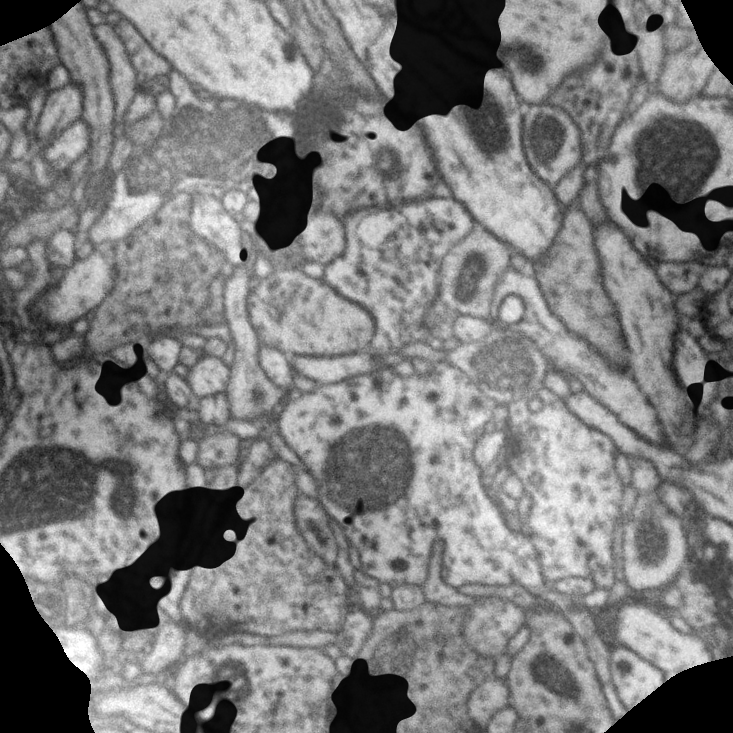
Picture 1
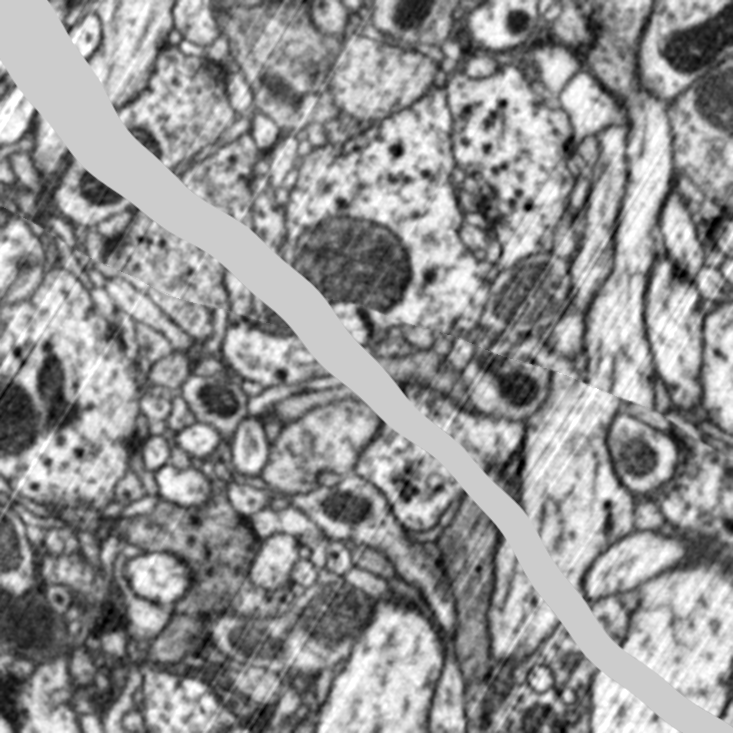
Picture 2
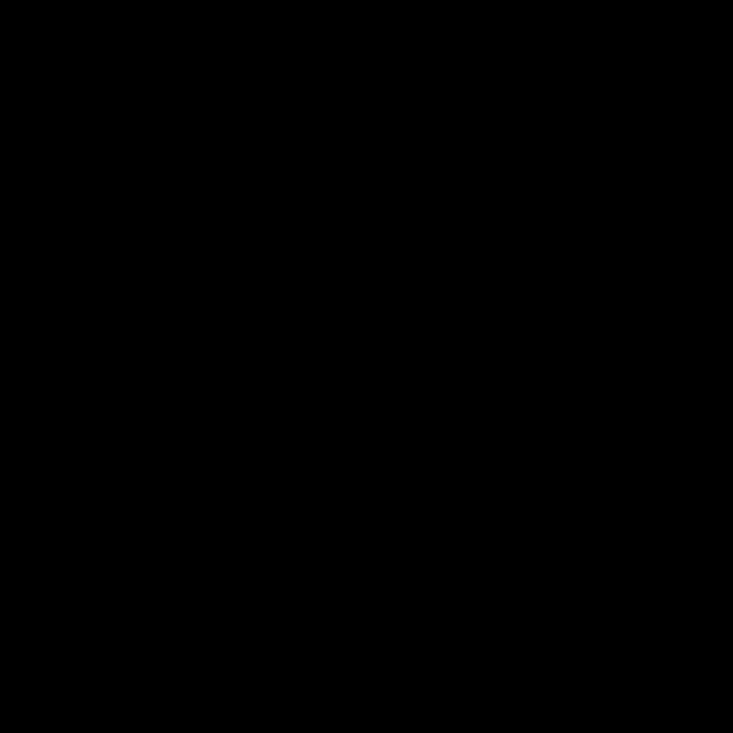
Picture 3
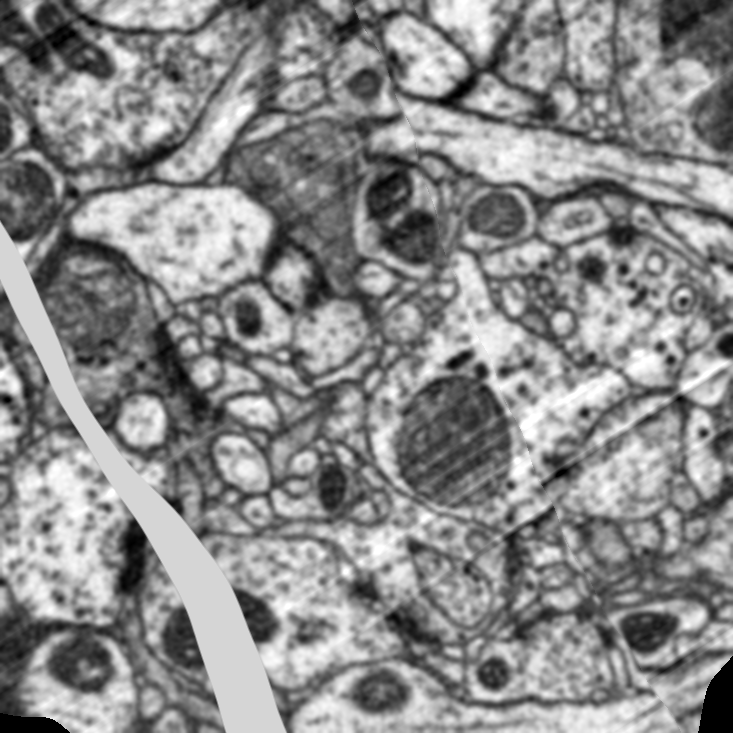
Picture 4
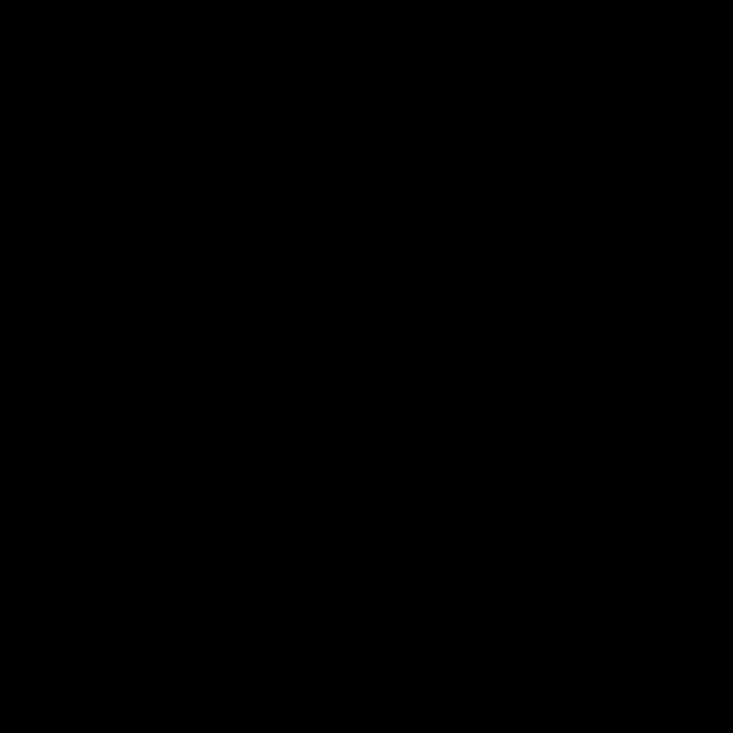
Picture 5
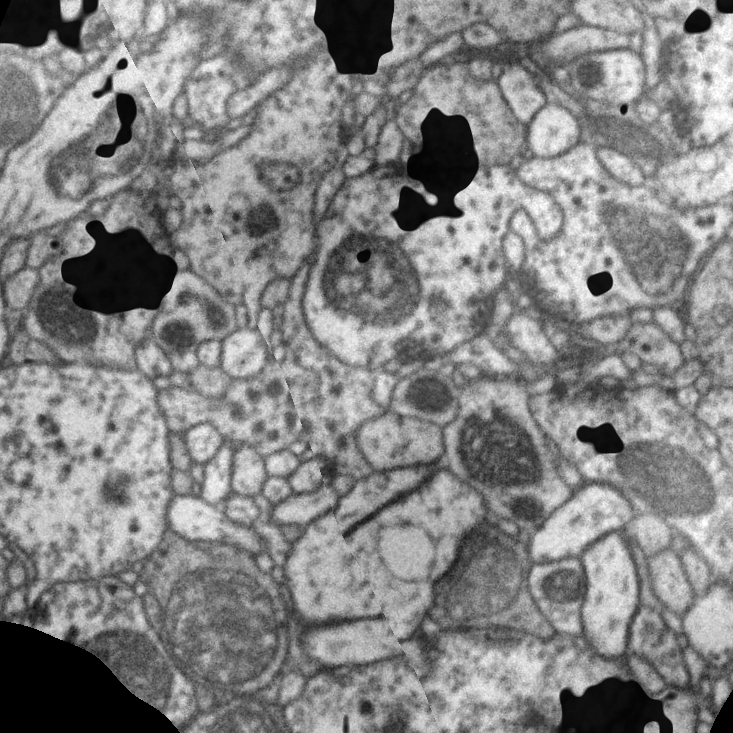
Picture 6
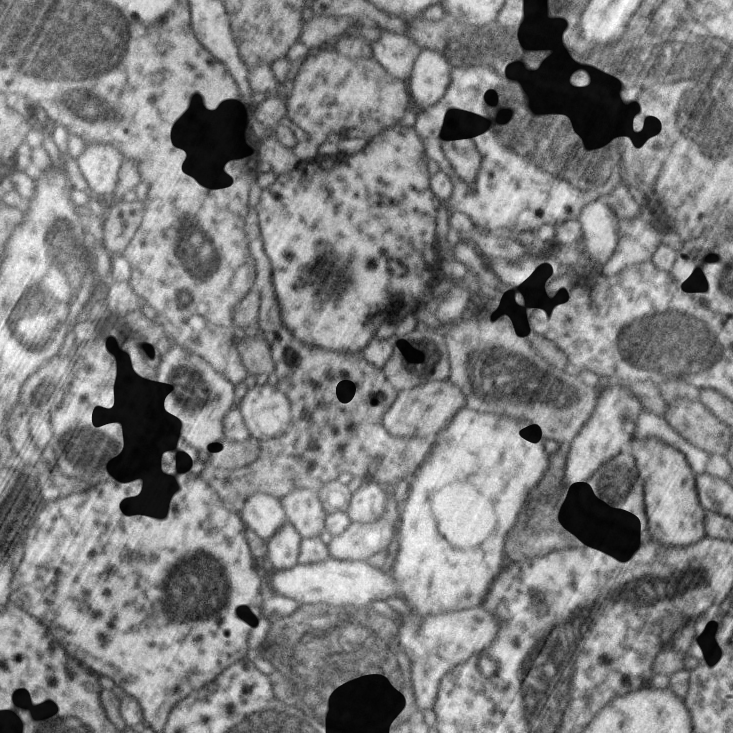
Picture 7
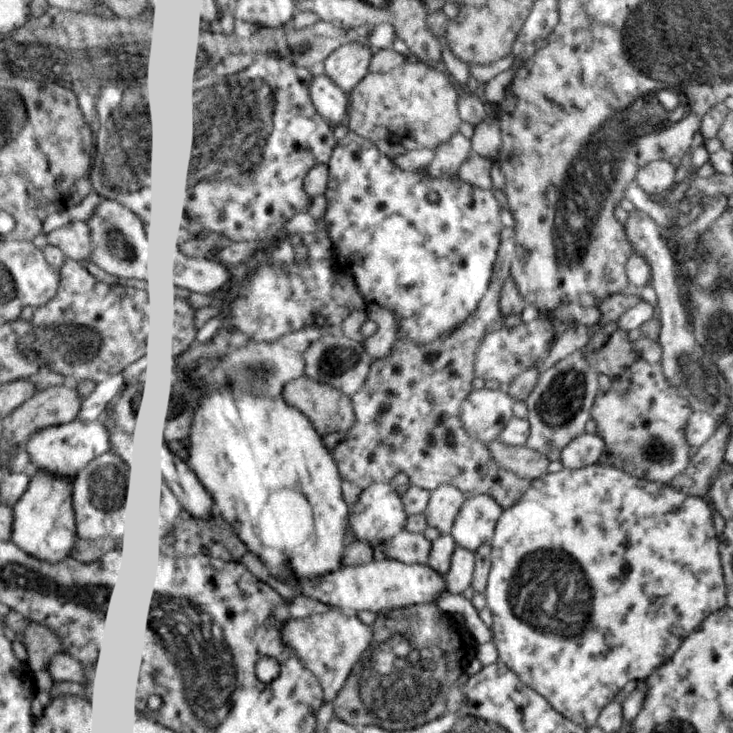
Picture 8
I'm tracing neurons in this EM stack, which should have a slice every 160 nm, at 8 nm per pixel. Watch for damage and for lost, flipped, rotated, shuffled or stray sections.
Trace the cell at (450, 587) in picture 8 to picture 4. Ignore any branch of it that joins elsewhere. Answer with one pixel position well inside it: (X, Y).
(256, 411)

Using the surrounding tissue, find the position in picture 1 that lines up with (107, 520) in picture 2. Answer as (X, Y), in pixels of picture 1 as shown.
(94, 346)

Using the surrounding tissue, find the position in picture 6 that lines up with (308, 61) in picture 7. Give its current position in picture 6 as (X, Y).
(437, 76)

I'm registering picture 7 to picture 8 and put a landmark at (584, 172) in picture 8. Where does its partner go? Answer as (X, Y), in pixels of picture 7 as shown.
(171, 169)

